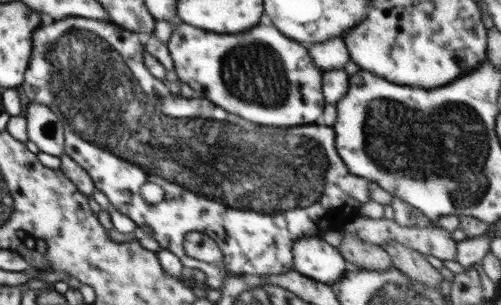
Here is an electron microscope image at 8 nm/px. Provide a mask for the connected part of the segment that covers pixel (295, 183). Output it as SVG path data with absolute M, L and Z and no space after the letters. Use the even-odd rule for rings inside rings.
M68 16L54 20L50 25L41 24L33 33L33 52L25 71L24 81L21 83L24 95L30 102L40 103L50 108L64 123L65 147L64 154L72 157L90 175L95 189L100 189L101 198L108 200L122 215L127 215L136 225L148 225L154 230L152 235L160 244L160 248L174 253L180 259L181 265L190 269L199 269L206 274L205 285L211 289L219 289L226 276L244 275L255 276L274 275L294 270L294 245L296 240L304 236L322 238L329 230L338 228L341 222L353 219L358 215L358 209L371 199L374 186L362 177L352 175L342 159L338 156L335 147L335 132L333 127L326 127L320 123L297 127L262 127L242 119L234 113L226 112L222 107L214 105L206 98L185 98L173 95L166 82L154 77L146 69L143 60L145 46L140 43L138 33L116 26L110 21L100 21L86 17ZM146 183L158 184L164 190L165 198L159 203L150 204L141 196L141 187ZM200 232L211 237L222 251L222 264L214 266L188 257L184 251L184 240L187 233Z

